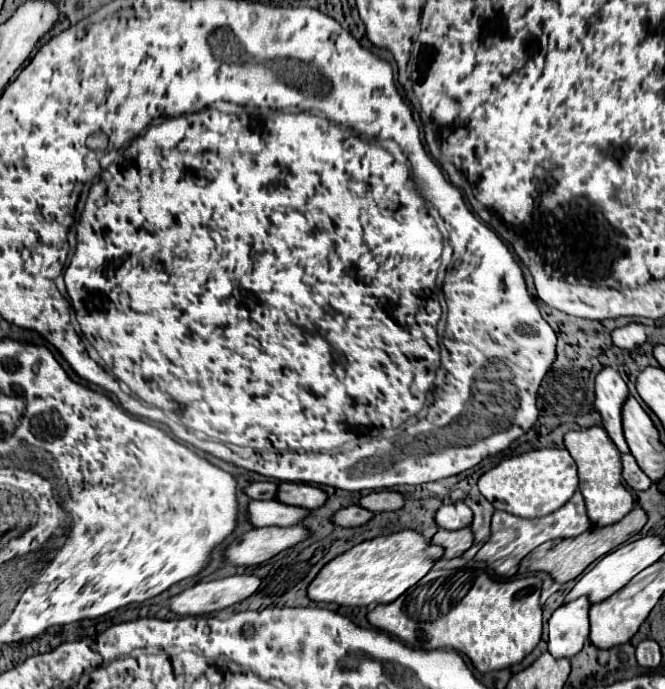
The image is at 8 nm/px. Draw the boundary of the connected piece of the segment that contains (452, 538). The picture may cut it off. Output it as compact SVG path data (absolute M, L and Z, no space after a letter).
M460 528L460 530L438 530L432 538L432 544L438 544L444 548L444 558L456 558L462 556L474 542L472 530L470 528Z

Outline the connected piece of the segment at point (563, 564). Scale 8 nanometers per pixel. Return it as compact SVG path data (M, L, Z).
M636 506L630 514L626 514L620 522L612 524L612 526L604 526L604 528L592 528L592 530L586 530L584 534L576 536L576 538L562 538L562 540L550 540L542 546L538 546L536 550L532 550L522 562L520 562L520 570L518 574L522 572L536 572L536 570L542 570L542 572L548 572L558 584L564 584L564 582L570 582L574 580L576 576L580 576L594 560L602 558L604 554L608 554L610 550L618 548L620 544L624 544L630 536L638 534L646 524L646 512Z

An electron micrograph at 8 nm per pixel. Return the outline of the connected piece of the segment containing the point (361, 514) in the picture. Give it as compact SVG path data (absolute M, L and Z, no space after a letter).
M356 504L334 514L334 522L338 526L362 526L362 524L366 524L372 518L374 518L372 510L366 510L366 508L356 506Z

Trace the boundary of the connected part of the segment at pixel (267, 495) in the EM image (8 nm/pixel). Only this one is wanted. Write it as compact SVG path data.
M256 482L246 488L246 494L254 500L274 500L278 494L278 484L274 482Z

